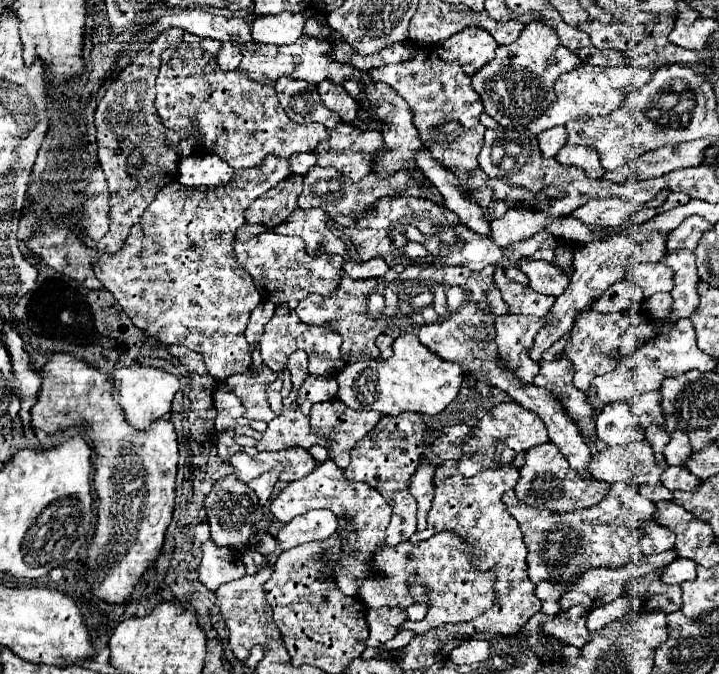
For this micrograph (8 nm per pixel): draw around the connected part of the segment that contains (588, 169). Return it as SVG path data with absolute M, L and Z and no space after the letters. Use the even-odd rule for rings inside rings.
M565 145L557 153L557 161L563 165L581 167L587 177L599 179L603 175L603 167L599 161L599 153L595 147L583 147L583 145Z

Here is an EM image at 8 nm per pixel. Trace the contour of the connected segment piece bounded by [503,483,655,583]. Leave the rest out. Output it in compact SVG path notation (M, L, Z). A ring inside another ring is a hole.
M617 483L609 491L609 495L601 499L597 505L575 513L553 515L547 513L545 509L527 507L519 503L513 491L507 491L503 495L503 501L523 531L523 541L529 551L527 553L529 579L533 583L539 583L543 579L567 581L581 567L591 569L601 565L609 565L609 567L621 565L623 561L629 559L629 551L639 537L637 531L631 531L627 523L653 521L653 513L655 513L655 503L641 497L639 489L625 483Z

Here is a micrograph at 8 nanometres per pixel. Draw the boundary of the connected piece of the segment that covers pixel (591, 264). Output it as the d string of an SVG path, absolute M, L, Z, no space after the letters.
M637 227L633 229L631 235L617 233L599 243L589 243L589 245L579 247L579 251L575 253L575 259L573 259L575 271L571 275L571 283L565 289L565 293L561 293L555 299L555 305L551 307L555 311L555 317L551 319L551 325L543 327L539 331L539 335L535 337L535 343L531 347L531 359L539 361L543 351L547 351L555 341L559 341L563 335L567 335L577 317L577 311L591 305L591 301L597 299L609 285L623 279L623 269L629 263L659 263L665 253L667 253L667 233L659 233L659 231L649 231L649 233L643 231L641 233Z

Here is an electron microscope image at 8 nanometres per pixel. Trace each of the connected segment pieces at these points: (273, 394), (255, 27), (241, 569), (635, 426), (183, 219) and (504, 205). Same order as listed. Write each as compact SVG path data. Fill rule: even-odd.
M277 379L277 381L273 381L273 385L269 385L269 391L267 391L269 395L269 405L271 405L271 409L273 409L273 413L275 415L279 415L281 413L281 409L283 409L283 397L281 397L281 379Z
M309 9L303 13L283 13L283 15L263 15L251 19L253 41L287 45L294 43L303 34L303 23L309 17Z
M209 541L201 545L203 557L199 563L199 577L205 587L217 591L219 585L245 575L245 563L237 549L221 549Z
M619 401L607 405L603 413L595 417L597 437L605 445L619 445L619 443L633 443L645 439L645 429L639 419L631 413L629 403Z
M267 155L261 167L241 169L239 177L223 189L187 189L179 185L179 181L173 181L159 189L155 199L143 211L141 221L131 227L125 245L117 253L99 251L99 261L93 263L97 279L115 295L135 327L165 345L181 343L201 353L209 375L215 379L225 379L251 367L251 349L243 333L251 311L261 301L261 295L251 275L239 267L235 259L235 231L245 223L245 211L251 201L275 187L281 179L289 177L289 165L289 159Z
M493 199L489 203L489 207L483 207L483 219L493 221L493 219L501 219L509 209L509 203L503 199Z

